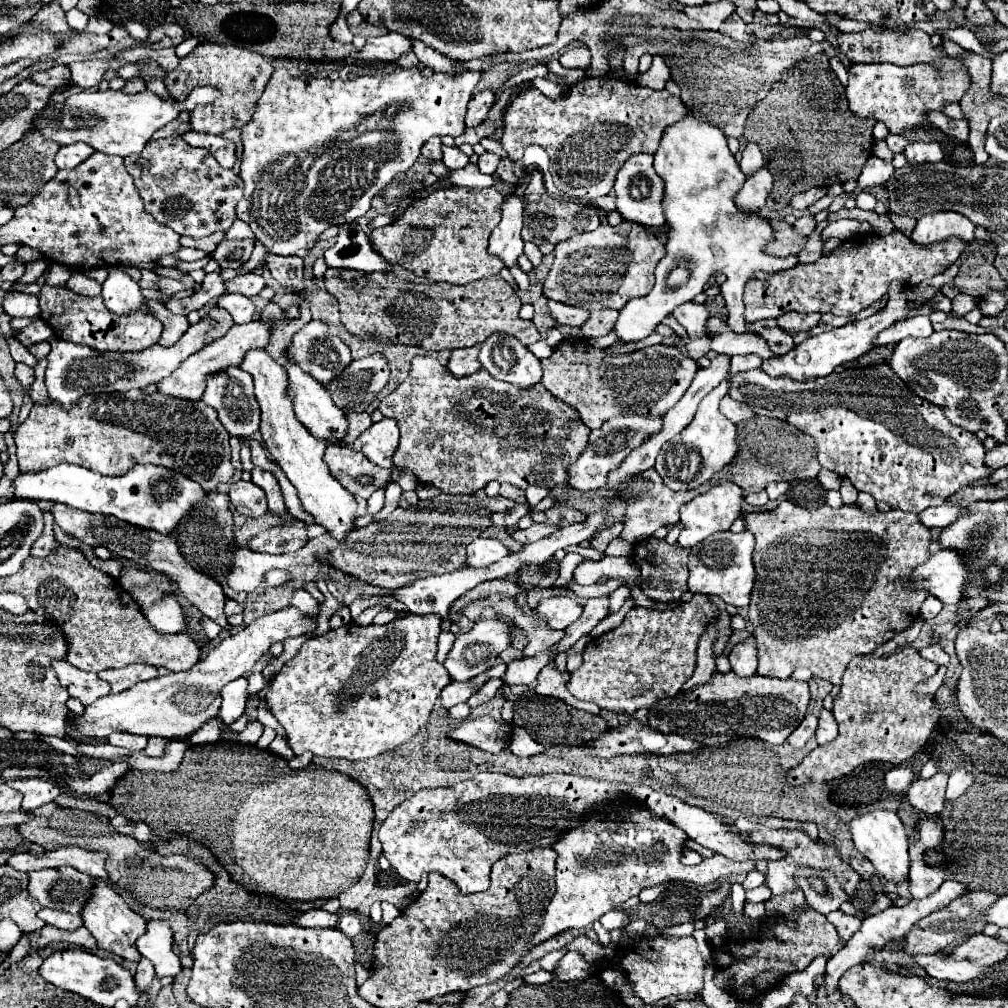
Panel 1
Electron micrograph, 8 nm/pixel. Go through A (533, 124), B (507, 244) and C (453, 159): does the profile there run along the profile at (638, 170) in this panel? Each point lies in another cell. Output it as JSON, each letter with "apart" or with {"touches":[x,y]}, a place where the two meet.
{"A":{"touches":[624,162]},"B":"apart","C":"apart"}

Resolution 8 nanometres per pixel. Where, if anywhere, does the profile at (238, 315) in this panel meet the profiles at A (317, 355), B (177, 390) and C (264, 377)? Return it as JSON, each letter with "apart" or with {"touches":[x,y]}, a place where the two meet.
{"A":"apart","B":{"touches":[244,323]},"C":"apart"}

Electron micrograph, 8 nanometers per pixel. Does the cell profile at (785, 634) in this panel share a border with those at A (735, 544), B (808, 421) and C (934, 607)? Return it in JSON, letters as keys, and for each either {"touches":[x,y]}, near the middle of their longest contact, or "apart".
{"A":{"touches":[753,563]},"B":{"touches":[904,511]},"C":{"touches":[921,605]}}

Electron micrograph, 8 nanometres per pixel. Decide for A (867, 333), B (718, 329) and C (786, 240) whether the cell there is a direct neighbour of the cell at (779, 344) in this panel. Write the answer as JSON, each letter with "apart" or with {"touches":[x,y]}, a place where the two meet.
{"A":{"touches":[786,352]},"B":{"touches":[767,344]},"C":"apart"}

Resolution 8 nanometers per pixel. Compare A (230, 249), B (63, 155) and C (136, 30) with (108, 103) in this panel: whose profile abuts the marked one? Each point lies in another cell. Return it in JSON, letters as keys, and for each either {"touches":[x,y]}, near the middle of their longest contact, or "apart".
{"A":"apart","B":{"touches":[79,141]},"C":"apart"}

